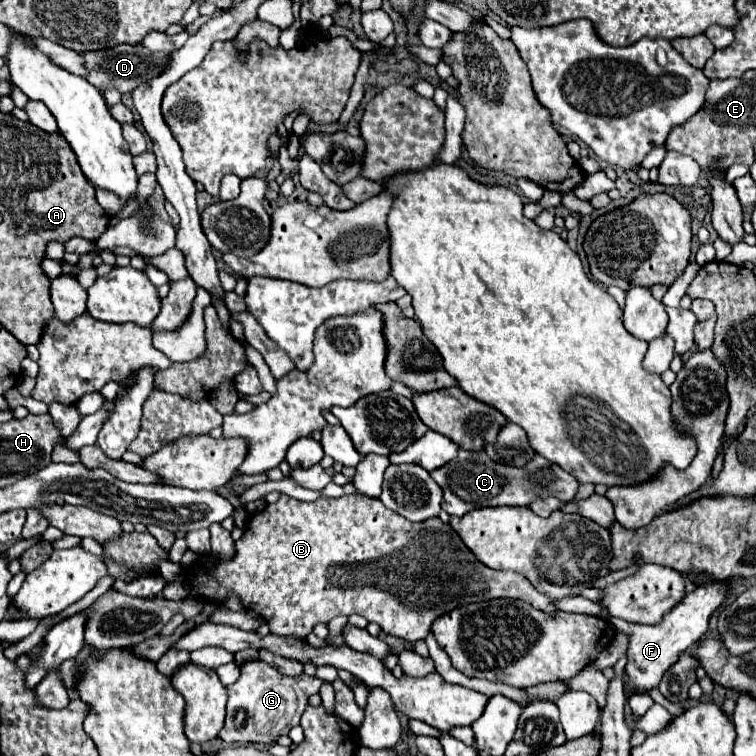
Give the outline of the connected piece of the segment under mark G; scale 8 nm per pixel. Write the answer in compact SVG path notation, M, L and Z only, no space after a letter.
M250 660L242 664L242 674L238 682L228 686L228 712L226 724L220 730L220 738L226 744L242 746L242 744L274 744L280 736L288 734L292 726L300 722L304 708L308 706L308 698L318 694L324 680L318 680L308 674L300 674L296 678L286 678L278 674L272 666L262 660Z

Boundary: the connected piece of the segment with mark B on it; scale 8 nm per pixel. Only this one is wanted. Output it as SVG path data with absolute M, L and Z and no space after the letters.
M280 494L276 504L266 504L262 512L256 512L250 518L242 538L236 542L234 558L216 564L216 578L208 578L204 568L200 568L198 582L204 598L220 604L224 590L232 590L232 594L240 596L246 610L256 612L268 622L274 634L296 634L298 638L306 638L318 622L330 622L340 614L360 614L368 622L376 622L384 632L416 642L426 638L438 614L446 614L462 604L494 598L524 600L548 616L558 612L554 600L544 592L538 592L522 574L496 572L478 562L460 536L440 518L416 526L414 522L400 518L400 514L384 508L378 498L360 494L340 498L320 496L314 502L300 502L288 494Z

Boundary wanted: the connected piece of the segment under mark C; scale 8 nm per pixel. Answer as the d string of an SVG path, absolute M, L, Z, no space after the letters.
M460 450L460 454L452 462L434 470L432 478L444 490L442 510L446 510L450 516L464 516L476 508L486 506L530 506L538 496L554 496L562 502L570 502L578 490L578 482L576 478L572 478L572 474L560 470L560 466L548 462L540 454L534 454L534 458L524 468L514 468L492 462L482 450Z

